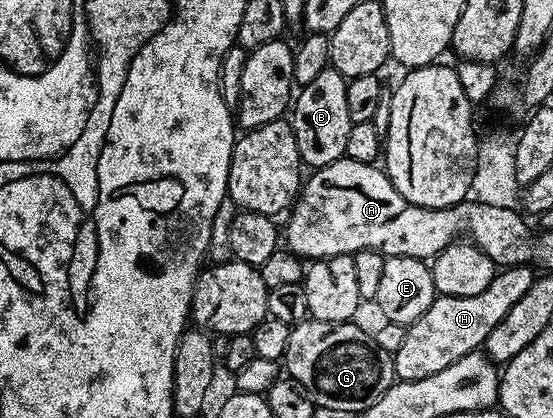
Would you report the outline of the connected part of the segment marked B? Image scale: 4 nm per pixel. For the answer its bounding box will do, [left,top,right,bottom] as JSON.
[289,66,351,169]

